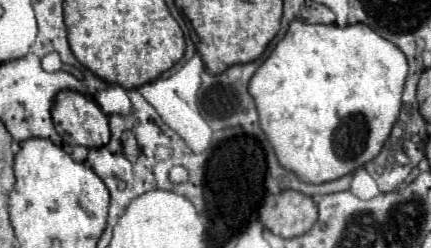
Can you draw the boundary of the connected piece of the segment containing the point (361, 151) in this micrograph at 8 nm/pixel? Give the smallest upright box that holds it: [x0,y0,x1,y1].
[249,21,407,183]

